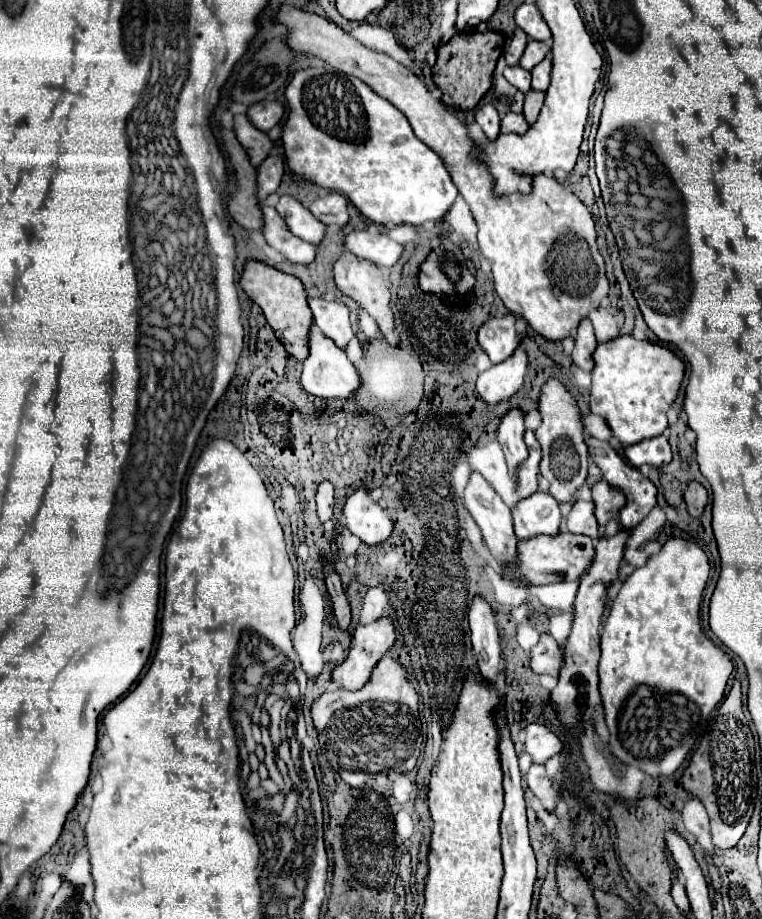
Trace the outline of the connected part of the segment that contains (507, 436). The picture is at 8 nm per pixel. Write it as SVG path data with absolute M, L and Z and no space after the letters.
M513 407L505 413L499 425L499 443L503 447L509 473L515 477L515 469L521 461L527 457L527 447L523 443L523 433L525 433L525 413L519 407Z

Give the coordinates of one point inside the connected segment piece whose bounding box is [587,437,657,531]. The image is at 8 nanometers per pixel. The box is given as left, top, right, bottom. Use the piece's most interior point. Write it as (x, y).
(641, 494)

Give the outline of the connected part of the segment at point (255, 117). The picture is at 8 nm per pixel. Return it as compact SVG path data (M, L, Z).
M261 101L257 105L251 105L247 111L249 121L263 133L269 133L271 127L279 123L283 117L283 105L277 101Z

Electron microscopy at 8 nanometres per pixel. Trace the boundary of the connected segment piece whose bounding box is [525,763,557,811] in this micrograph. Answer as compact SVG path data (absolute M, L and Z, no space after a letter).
M531 765L527 771L527 789L543 803L543 807L547 811L553 811L555 805L555 789L551 787L551 779L545 775L545 767L543 765Z

